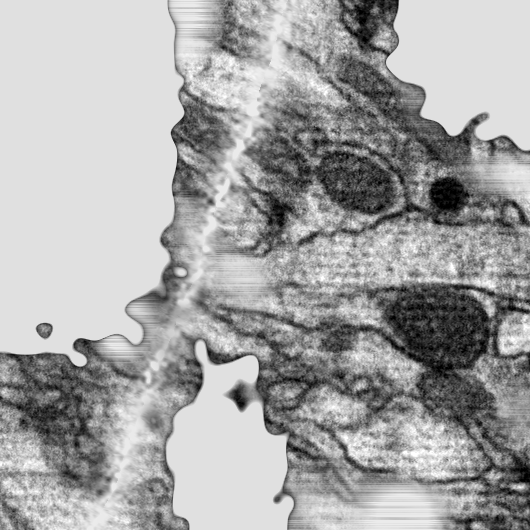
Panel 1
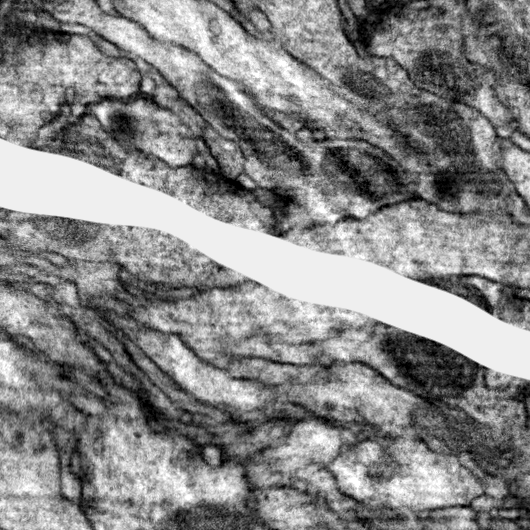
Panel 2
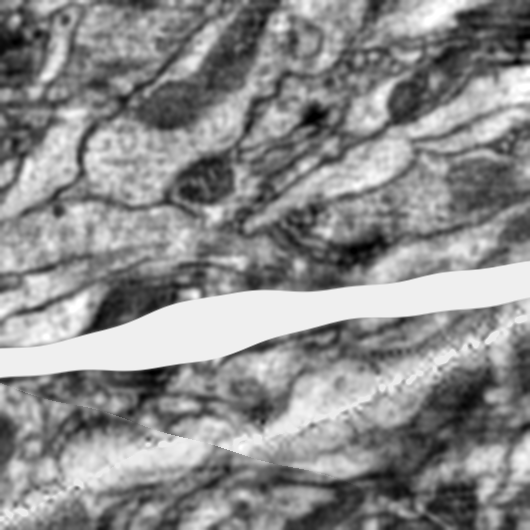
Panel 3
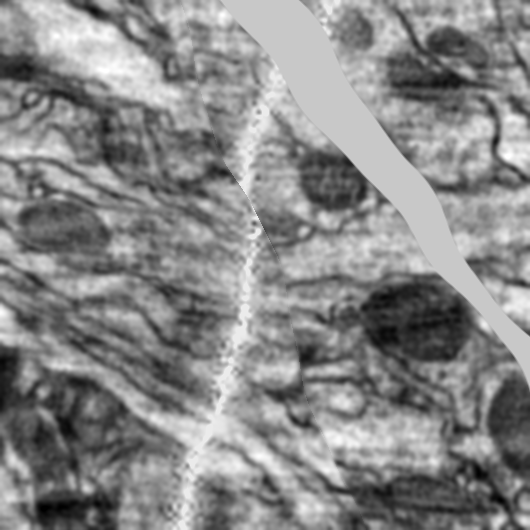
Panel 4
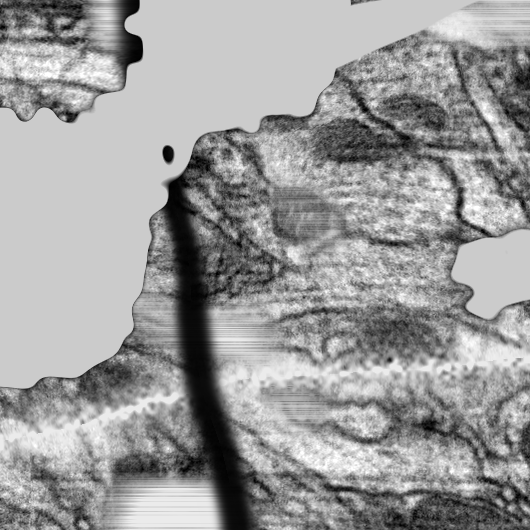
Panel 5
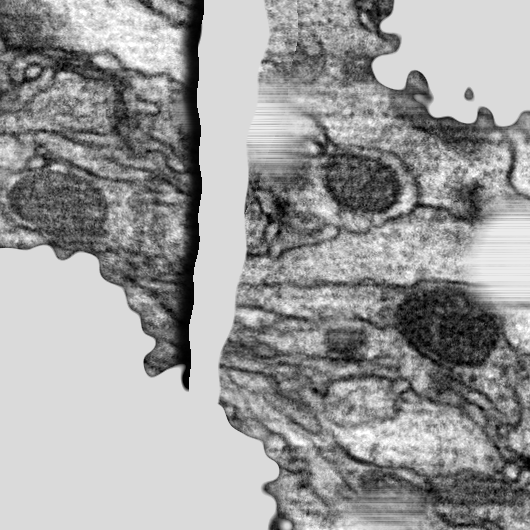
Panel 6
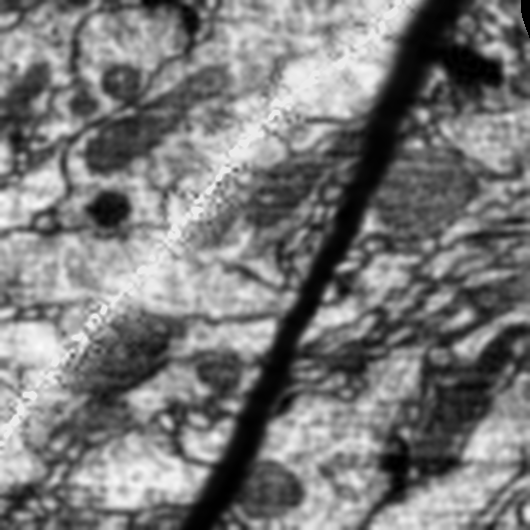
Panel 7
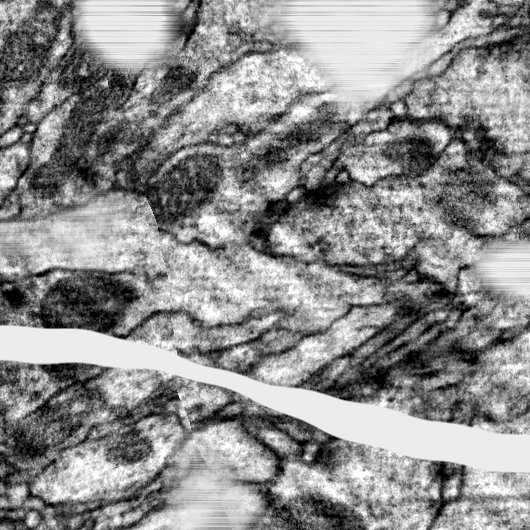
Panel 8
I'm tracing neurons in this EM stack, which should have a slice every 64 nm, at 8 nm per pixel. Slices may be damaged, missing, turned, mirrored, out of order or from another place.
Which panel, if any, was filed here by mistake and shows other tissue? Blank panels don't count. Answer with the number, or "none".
none

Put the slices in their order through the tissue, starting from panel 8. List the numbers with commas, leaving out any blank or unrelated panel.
8, 2, 1, 7, 6, 4, 5, 3

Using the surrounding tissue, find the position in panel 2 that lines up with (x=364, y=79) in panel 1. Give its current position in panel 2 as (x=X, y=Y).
(x=362, y=84)

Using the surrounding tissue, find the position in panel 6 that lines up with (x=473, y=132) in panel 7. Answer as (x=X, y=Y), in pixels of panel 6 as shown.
(x=4, y=151)

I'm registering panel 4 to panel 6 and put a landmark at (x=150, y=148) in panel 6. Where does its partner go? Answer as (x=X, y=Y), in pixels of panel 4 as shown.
(x=138, y=180)

